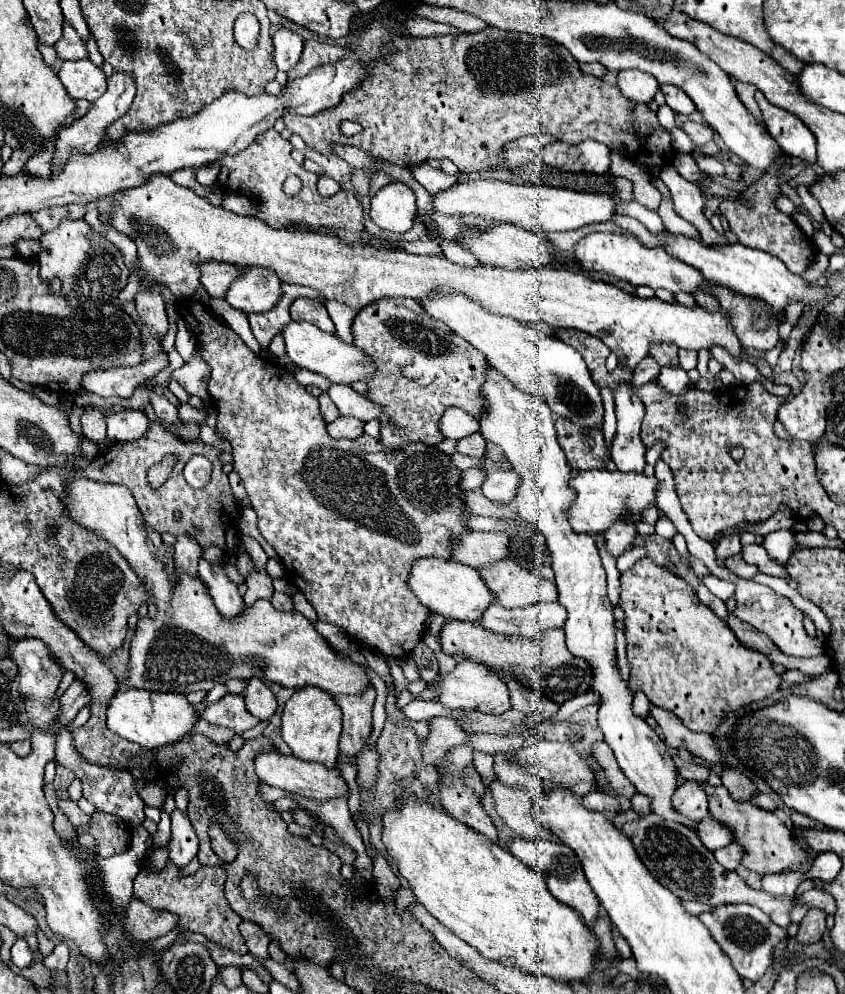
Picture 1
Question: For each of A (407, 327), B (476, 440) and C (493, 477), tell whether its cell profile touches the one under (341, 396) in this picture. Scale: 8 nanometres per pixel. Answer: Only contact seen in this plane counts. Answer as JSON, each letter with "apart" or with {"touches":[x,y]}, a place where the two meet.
{"A":{"touches":[374,404]},"B":"apart","C":"apart"}

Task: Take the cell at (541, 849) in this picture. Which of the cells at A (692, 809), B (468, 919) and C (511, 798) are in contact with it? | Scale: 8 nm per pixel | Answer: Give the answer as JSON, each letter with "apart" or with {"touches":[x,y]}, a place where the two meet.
{"A":"apart","B":{"touches":[547,888]},"C":{"touches":[530,839]}}

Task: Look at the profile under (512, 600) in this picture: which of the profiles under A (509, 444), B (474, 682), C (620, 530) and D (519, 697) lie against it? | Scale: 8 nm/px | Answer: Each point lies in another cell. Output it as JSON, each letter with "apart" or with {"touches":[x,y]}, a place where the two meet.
{"A":{"touches":[557,591]},"B":"apart","C":"apart","D":"apart"}

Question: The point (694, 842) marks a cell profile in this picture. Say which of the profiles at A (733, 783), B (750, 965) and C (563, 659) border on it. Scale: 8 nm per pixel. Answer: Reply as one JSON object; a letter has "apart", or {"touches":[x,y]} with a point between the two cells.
{"A":"apart","B":{"touches":[755,907]},"C":"apart"}

